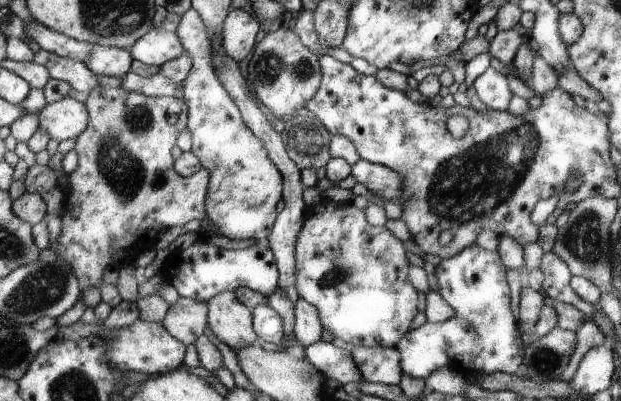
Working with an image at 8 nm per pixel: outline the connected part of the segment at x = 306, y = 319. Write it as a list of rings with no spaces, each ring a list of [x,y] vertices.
[[[300,298],[295,302],[295,337],[301,342],[303,347],[312,346],[318,341],[322,341],[322,330],[320,313],[317,308]]]

